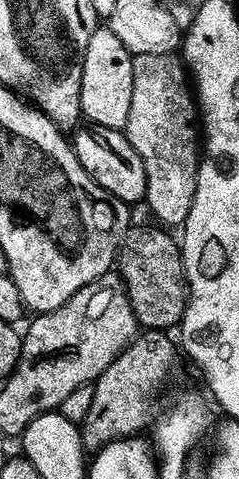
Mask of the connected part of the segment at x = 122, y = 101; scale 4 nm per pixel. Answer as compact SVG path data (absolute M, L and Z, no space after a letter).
M106 26L97 27L87 37L86 43L88 45L84 48L84 61L78 64L82 78L80 111L83 119L98 126L122 130L130 118L130 102L134 90L134 57L126 50L126 46L122 46L118 36Z

